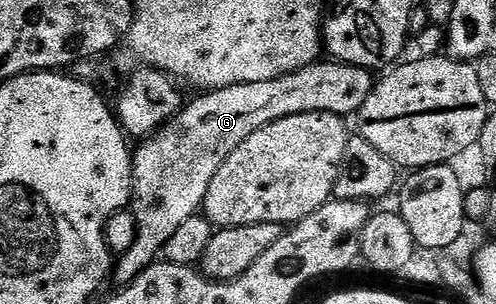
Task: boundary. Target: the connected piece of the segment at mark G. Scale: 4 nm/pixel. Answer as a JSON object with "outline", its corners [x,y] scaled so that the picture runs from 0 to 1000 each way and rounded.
{"outline":[[[641,204],[621,211],[615,224],[605,224],[593,237],[571,243],[563,257],[546,257],[538,270],[490,270],[482,283],[458,283],[456,289],[433,289],[427,296],[407,299],[393,329],[381,342],[375,339],[365,365],[341,395],[333,398],[306,447],[290,451],[282,464],[284,474],[266,503],[268,516],[268,651],[264,661],[264,694],[272,730],[276,734],[276,780],[264,809],[264,822],[242,832],[240,852],[232,868],[232,921],[236,908],[238,938],[250,941],[266,928],[274,908],[292,882],[302,882],[306,868],[327,839],[337,783],[345,783],[345,770],[353,770],[353,757],[361,757],[361,743],[369,743],[369,730],[377,730],[377,717],[399,707],[407,694],[413,668],[413,641],[417,638],[417,612],[425,612],[425,586],[433,586],[433,572],[442,572],[442,546],[450,546],[450,533],[458,533],[458,520],[466,520],[466,507],[474,493],[482,493],[482,480],[490,480],[490,467],[498,467],[498,454],[506,454],[506,441],[514,441],[514,428],[530,428],[530,414],[538,414],[546,401],[563,401],[571,388],[587,388],[595,375],[635,375],[637,368],[657,368],[659,375],[675,375],[690,388],[704,388],[718,378],[718,368],[730,355],[732,336],[746,316],[746,296],[756,273],[754,247],[736,224],[716,220],[710,211],[690,211],[685,204],[671,207]]]}

